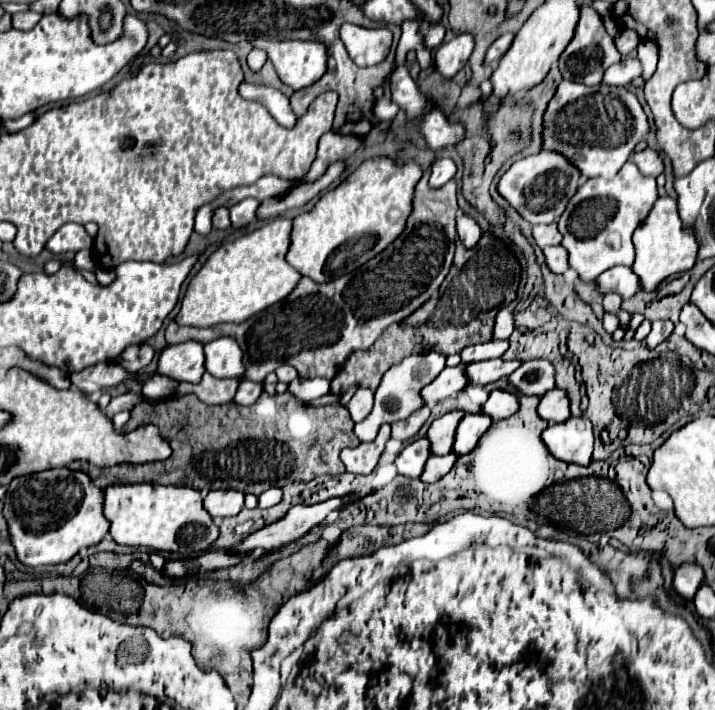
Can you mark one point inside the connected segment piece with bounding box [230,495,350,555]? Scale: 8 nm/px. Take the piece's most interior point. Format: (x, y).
(300, 519)

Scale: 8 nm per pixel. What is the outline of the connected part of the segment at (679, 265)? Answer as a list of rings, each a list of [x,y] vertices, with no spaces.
[[[658,197],[646,221],[642,221],[642,225],[634,231],[634,247],[636,247],[636,261],[632,265],[632,271],[638,275],[642,291],[654,291],[670,275],[692,269],[698,251],[692,233],[682,227],[676,201],[672,197]]]

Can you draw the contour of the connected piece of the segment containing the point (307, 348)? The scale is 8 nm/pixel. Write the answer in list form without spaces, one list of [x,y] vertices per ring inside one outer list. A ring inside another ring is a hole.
[[[424,175],[416,185],[414,207],[402,235],[354,273],[346,273],[322,285],[302,277],[302,281],[298,281],[294,291],[284,301],[278,301],[270,309],[264,309],[240,325],[222,323],[198,329],[180,327],[170,321],[166,327],[166,343],[210,343],[220,335],[228,335],[234,337],[242,347],[246,365],[246,377],[217,379],[205,371],[202,381],[196,385],[180,383],[176,395],[194,393],[206,405],[229,403],[233,401],[242,379],[262,381],[268,371],[274,371],[280,365],[292,365],[300,377],[332,379],[350,353],[358,349],[370,349],[370,345],[374,345],[388,325],[404,321],[438,291],[454,259],[456,211],[456,183],[448,181],[446,185],[432,189],[428,187],[428,179]]]

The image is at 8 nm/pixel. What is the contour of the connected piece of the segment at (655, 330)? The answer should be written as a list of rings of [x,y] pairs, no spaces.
[[[654,321],[654,323],[652,323],[652,331],[648,333],[644,345],[646,345],[648,349],[654,349],[658,343],[662,343],[664,339],[670,337],[672,329],[674,329],[672,321]]]

